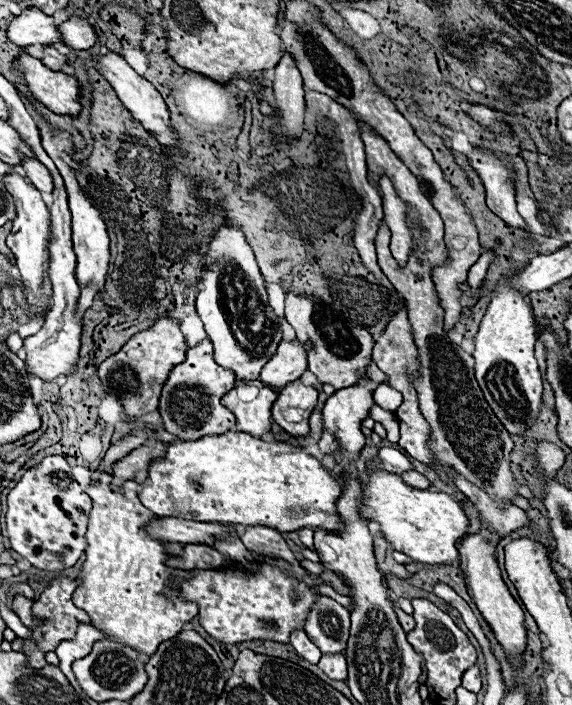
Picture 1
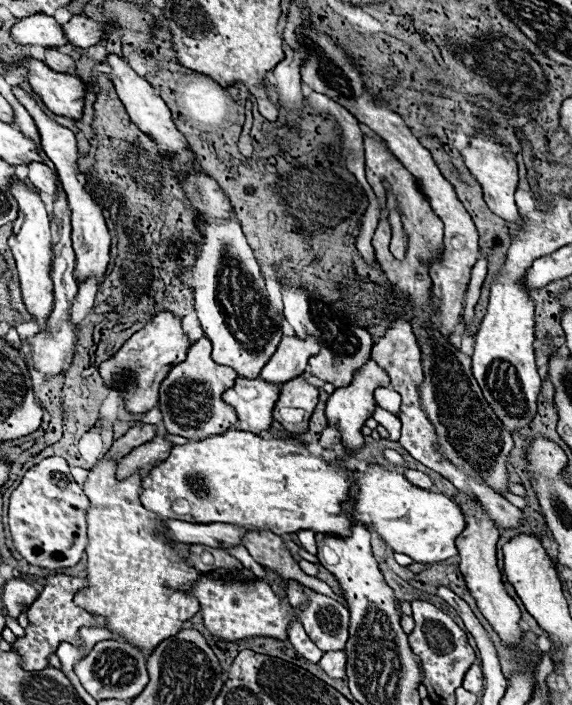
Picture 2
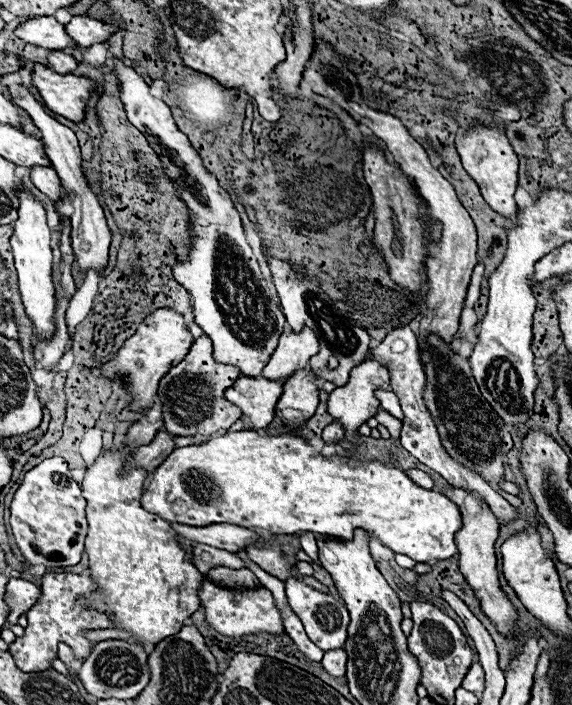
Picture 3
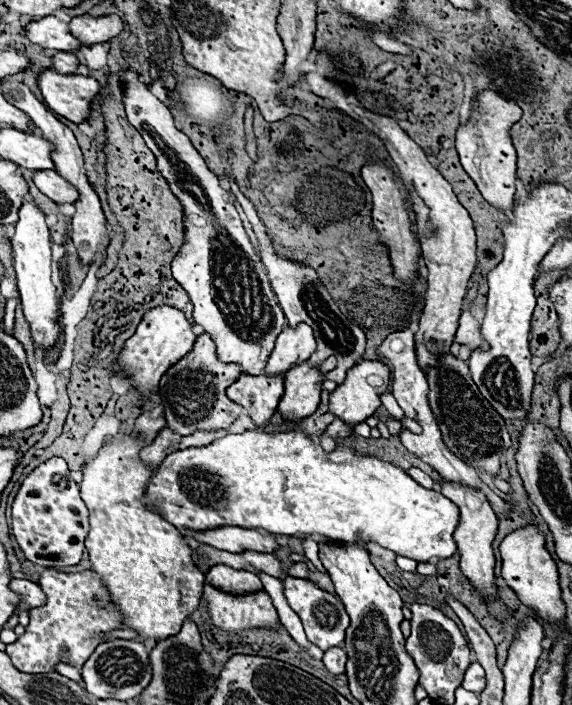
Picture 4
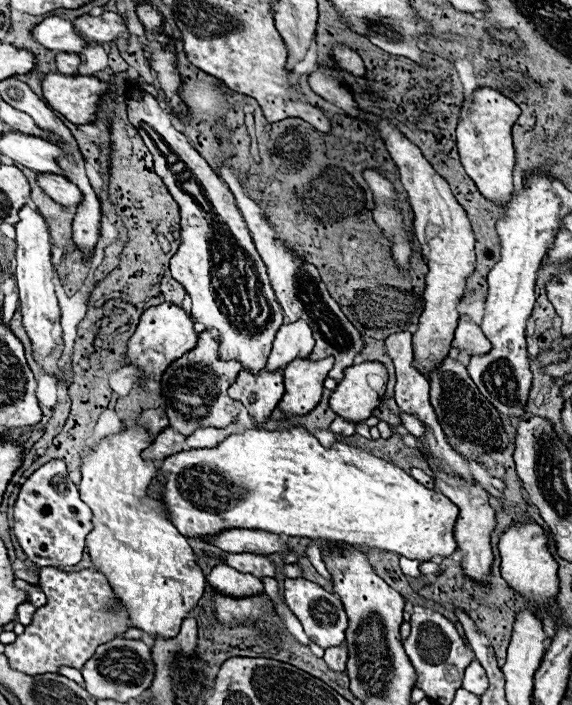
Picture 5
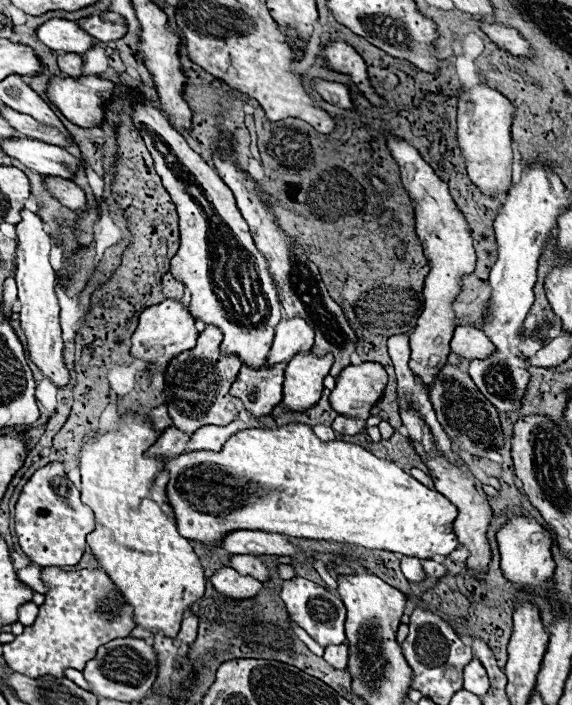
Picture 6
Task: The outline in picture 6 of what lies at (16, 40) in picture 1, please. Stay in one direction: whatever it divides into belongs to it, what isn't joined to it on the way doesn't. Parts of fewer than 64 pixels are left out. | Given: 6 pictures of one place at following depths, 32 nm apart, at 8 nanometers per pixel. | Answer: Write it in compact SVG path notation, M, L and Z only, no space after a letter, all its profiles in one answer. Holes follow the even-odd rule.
M62 18L46 20L42 26L36 28L36 36L42 44L46 44L54 52L84 54L88 48L98 44L92 36L88 36L86 32L80 32L76 22L62 20Z

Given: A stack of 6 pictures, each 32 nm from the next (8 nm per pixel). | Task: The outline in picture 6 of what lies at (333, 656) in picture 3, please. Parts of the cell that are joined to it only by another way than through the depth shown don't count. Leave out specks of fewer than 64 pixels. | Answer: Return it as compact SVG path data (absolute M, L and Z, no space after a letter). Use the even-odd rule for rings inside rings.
M346 644L326 648L324 660L326 660L332 668L336 668L336 670L344 670L346 664L348 664L348 648L346 648Z

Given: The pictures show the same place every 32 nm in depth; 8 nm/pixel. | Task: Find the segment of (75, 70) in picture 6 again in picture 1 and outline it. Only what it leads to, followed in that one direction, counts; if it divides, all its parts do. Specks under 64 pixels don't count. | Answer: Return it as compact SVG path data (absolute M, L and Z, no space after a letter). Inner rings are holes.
M44 46L44 58L42 58L42 64L50 70L60 70L62 64L68 62L68 56L60 54L54 46Z

